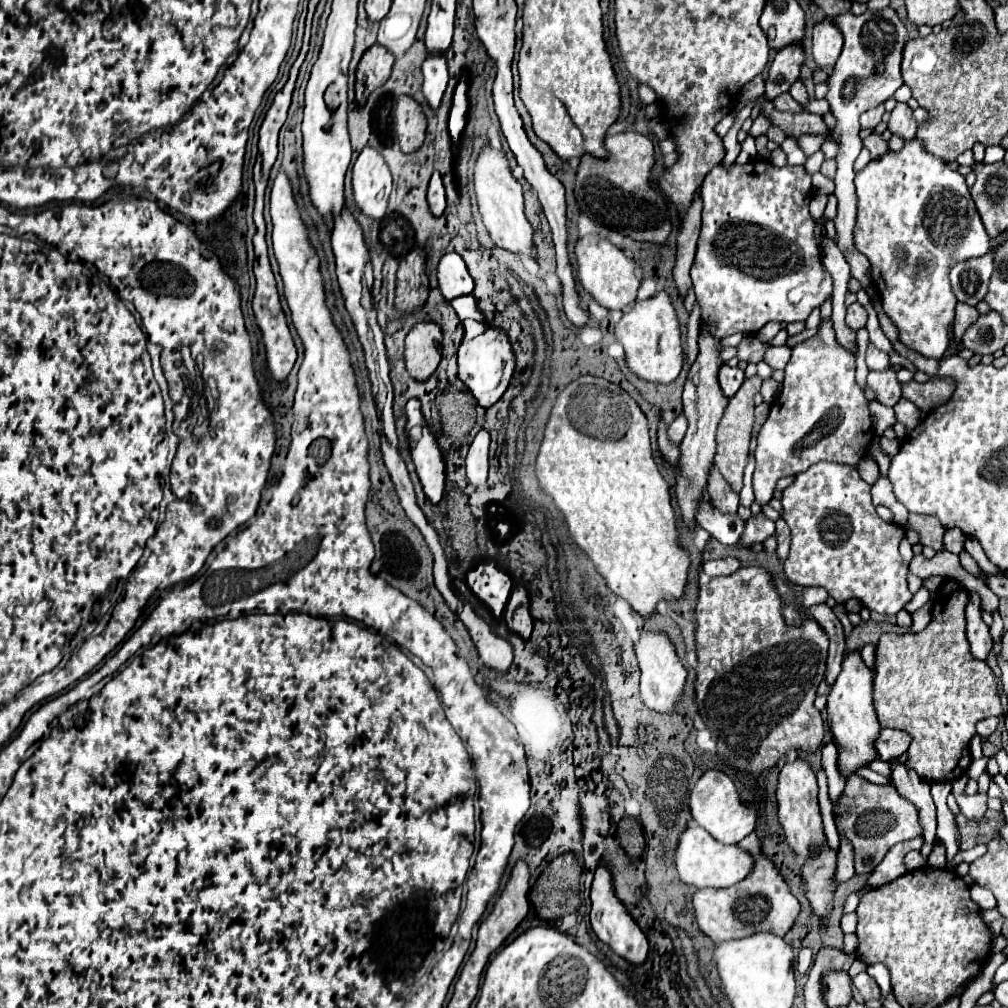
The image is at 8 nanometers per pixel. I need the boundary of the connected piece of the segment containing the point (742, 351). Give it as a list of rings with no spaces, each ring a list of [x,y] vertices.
[[[748,335],[738,345],[738,359],[748,361],[748,363],[760,363],[764,359],[764,351],[766,351],[766,345],[758,341],[754,335]]]

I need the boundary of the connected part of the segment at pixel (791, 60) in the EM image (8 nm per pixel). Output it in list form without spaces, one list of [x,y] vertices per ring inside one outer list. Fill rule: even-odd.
[[[802,45],[800,47],[786,47],[784,51],[778,51],[774,61],[770,63],[770,69],[768,69],[764,97],[768,101],[772,101],[780,93],[786,93],[790,89],[790,85],[800,77],[802,63],[804,63]]]

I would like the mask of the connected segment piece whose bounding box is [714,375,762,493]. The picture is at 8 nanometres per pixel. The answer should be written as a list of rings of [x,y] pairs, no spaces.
[[[758,375],[746,379],[742,383],[742,387],[738,389],[738,393],[730,399],[730,403],[722,415],[722,421],[718,425],[718,435],[716,435],[718,451],[716,451],[714,465],[720,469],[724,479],[728,479],[728,483],[734,487],[736,493],[740,493],[740,489],[742,489],[742,471],[744,471],[746,457],[748,457],[750,431],[754,425],[754,395],[760,391],[760,385],[762,385],[762,379]]]

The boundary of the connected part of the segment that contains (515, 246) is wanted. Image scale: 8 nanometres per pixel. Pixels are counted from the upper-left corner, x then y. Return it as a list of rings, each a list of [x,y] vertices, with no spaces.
[[[490,145],[482,149],[476,167],[474,167],[474,189],[476,189],[476,201],[480,207],[480,215],[484,219],[484,225],[492,237],[492,241],[516,255],[536,259],[536,245],[532,239],[532,225],[524,215],[524,199],[522,199],[522,187],[512,177],[512,171],[508,167],[508,159],[502,151],[494,151]]]

